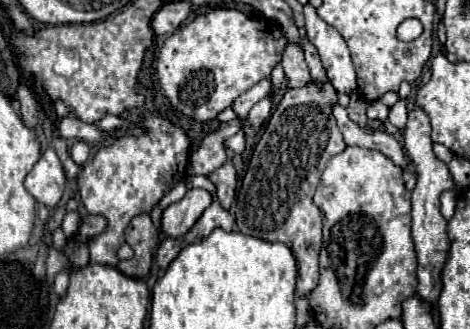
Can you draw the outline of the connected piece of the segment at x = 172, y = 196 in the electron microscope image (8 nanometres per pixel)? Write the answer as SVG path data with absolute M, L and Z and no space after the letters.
M178 182L178 184L176 184L176 186L174 186L174 188L172 188L172 190L170 190L162 200L160 200L158 206L160 206L162 210L166 210L170 204L178 202L184 194L186 194L186 184L184 184L184 182Z

